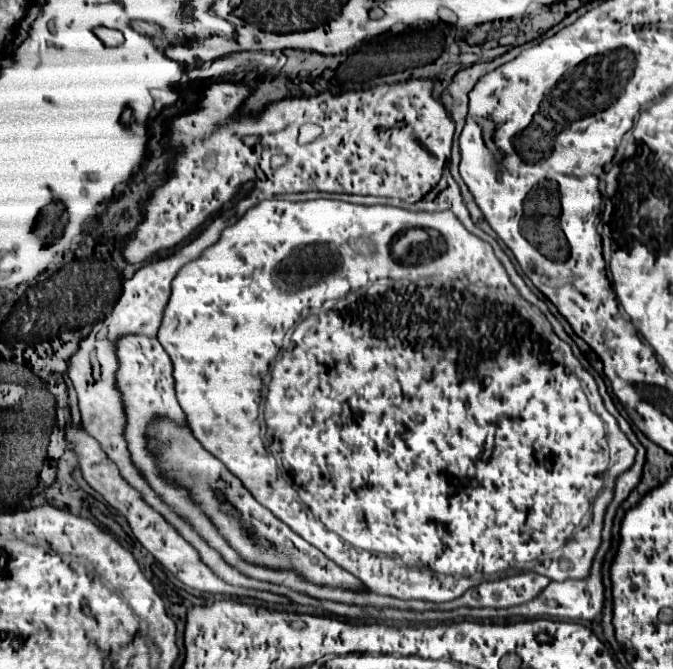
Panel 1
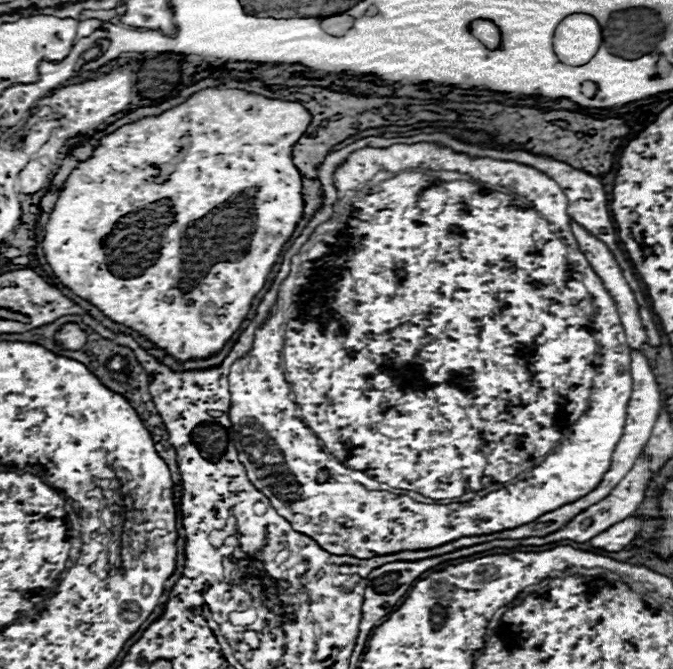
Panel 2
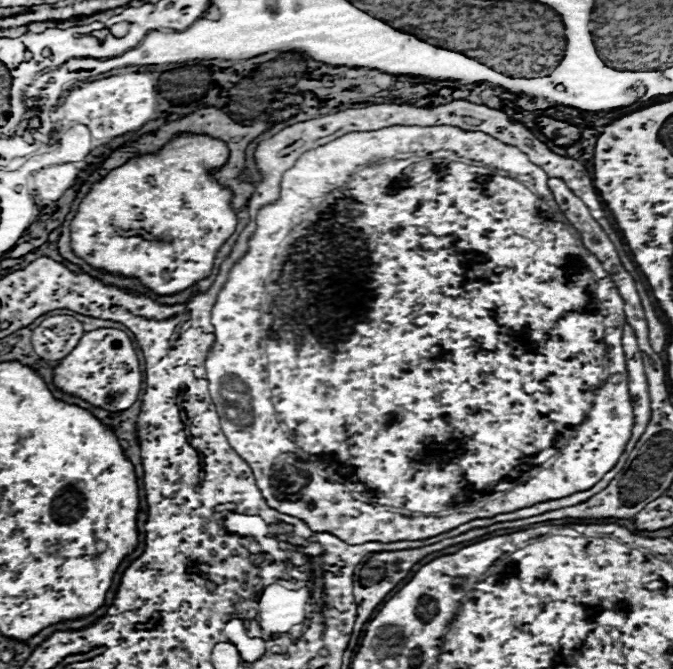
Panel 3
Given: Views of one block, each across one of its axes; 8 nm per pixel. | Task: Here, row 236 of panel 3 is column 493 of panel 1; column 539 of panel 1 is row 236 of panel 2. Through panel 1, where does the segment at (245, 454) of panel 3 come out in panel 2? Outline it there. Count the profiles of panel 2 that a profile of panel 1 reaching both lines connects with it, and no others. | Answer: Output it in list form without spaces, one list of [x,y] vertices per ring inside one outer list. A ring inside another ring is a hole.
[[[392,144],[392,146],[388,146],[388,148],[370,148],[370,146],[368,146],[368,148],[362,148],[362,150],[354,150],[354,152],[350,152],[350,154],[348,154],[348,158],[346,158],[346,162],[344,162],[344,164],[340,164],[340,166],[338,166],[338,168],[336,168],[336,172],[334,172],[334,186],[336,186],[336,190],[338,190],[338,198],[342,198],[342,196],[344,196],[344,192],[346,192],[346,190],[352,190],[352,188],[358,188],[358,186],[360,186],[360,185],[361,185],[361,184],[363,184],[363,183],[365,183],[365,182],[368,182],[368,181],[369,181],[369,180],[370,180],[370,178],[372,178],[372,176],[374,176],[374,174],[378,174],[378,172],[382,172],[382,170],[388,170],[388,172],[400,172],[400,173],[398,173],[398,174],[396,174],[396,175],[395,175],[395,176],[394,176],[394,177],[392,177],[392,178],[390,178],[390,179],[388,179],[388,180],[386,180],[386,181],[384,181],[384,183],[385,183],[385,184],[384,184],[384,186],[382,186],[382,188],[380,188],[380,190],[378,190],[378,192],[374,192],[374,190],[366,190],[366,192],[356,192],[356,196],[354,196],[354,200],[342,200],[342,208],[338,208],[338,206],[336,206],[336,204],[334,204],[334,214],[332,214],[332,218],[330,218],[330,220],[326,220],[326,222],[322,222],[322,224],[320,224],[320,226],[318,226],[318,228],[316,228],[316,230],[314,230],[314,232],[312,232],[312,234],[310,234],[310,238],[308,238],[308,244],[318,244],[318,252],[322,252],[322,256],[318,256],[318,260],[298,260],[298,254],[294,254],[294,256],[292,256],[292,258],[291,258],[291,264],[290,264],[290,273],[289,273],[289,275],[288,275],[288,276],[287,276],[287,277],[286,277],[286,278],[285,278],[285,279],[284,279],[284,282],[282,282],[282,284],[280,284],[280,288],[278,288],[278,302],[276,302],[276,304],[274,304],[274,306],[272,306],[272,308],[270,308],[270,314],[268,314],[268,318],[266,318],[266,320],[265,320],[265,321],[264,321],[264,324],[262,324],[262,326],[260,326],[260,328],[258,328],[258,330],[256,330],[256,334],[254,334],[254,346],[252,346],[252,350],[250,350],[250,352],[248,352],[248,354],[246,354],[246,356],[244,356],[244,358],[238,358],[238,360],[236,360],[236,362],[234,362],[234,364],[232,364],[232,368],[230,368],[230,374],[228,374],[228,388],[230,388],[230,410],[228,410],[228,416],[230,416],[230,422],[232,422],[232,424],[238,424],[238,422],[246,422],[246,430],[244,430],[244,432],[242,432],[242,434],[240,434],[240,438],[238,438],[238,440],[236,440],[236,434],[234,434],[234,446],[236,446],[236,448],[238,448],[238,460],[240,460],[240,462],[242,462],[242,464],[244,464],[244,468],[246,468],[246,474],[248,474],[248,478],[250,478],[250,482],[252,482],[252,484],[254,484],[254,486],[256,486],[256,488],[258,488],[258,490],[260,490],[260,492],[262,492],[262,494],[266,494],[266,496],[268,496],[268,500],[270,500],[270,502],[272,502],[272,506],[274,506],[274,508],[276,508],[276,512],[278,512],[278,514],[280,514],[280,516],[282,516],[282,518],[286,518],[286,520],[288,520],[288,522],[290,522],[290,524],[292,524],[292,528],[294,528],[294,530],[296,530],[296,532],[302,532],[302,534],[306,534],[306,536],[310,536],[310,538],[312,538],[312,540],[316,540],[316,542],[318,542],[318,544],[320,544],[320,546],[322,546],[322,548],[324,548],[324,550],[328,550],[328,552],[332,552],[332,554],[346,554],[346,556],[358,556],[358,558],[362,558],[362,560],[364,560],[364,558],[372,558],[372,556],[380,556],[380,554],[390,554],[390,552],[398,552],[398,550],[422,550],[422,548],[434,548],[434,546],[442,546],[442,544],[446,544],[446,542],[450,542],[450,540],[458,540],[458,538],[460,538],[460,536],[480,536],[480,534],[492,534],[492,532],[500,532],[500,530],[506,530],[506,528],[516,528],[516,526],[522,526],[522,524],[528,524],[528,522],[530,522],[530,520],[536,520],[536,518],[538,518],[538,516],[542,516],[542,514],[546,514],[546,512],[552,512],[552,510],[554,510],[554,508],[558,508],[558,506],[562,506],[562,504],[568,504],[568,502],[574,502],[574,500],[578,500],[578,498],[582,498],[582,496],[586,496],[586,494],[588,494],[588,493],[589,493],[589,492],[592,492],[592,490],[594,490],[594,488],[596,488],[596,486],[598,486],[598,484],[600,484],[600,482],[602,482],[602,476],[604,476],[604,474],[606,474],[606,472],[608,472],[608,468],[610,468],[610,458],[612,458],[612,452],[614,452],[614,448],[616,448],[616,444],[618,444],[618,440],[620,440],[620,436],[622,436],[622,428],[624,428],[624,422],[626,422],[626,404],[628,404],[628,400],[630,400],[630,392],[632,392],[632,376],[630,376],[630,350],[632,350],[632,348],[630,348],[630,346],[628,346],[628,342],[626,342],[626,334],[624,334],[624,328],[622,328],[622,322],[620,322],[620,316],[618,316],[618,310],[616,310],[616,304],[614,304],[614,298],[612,298],[612,296],[610,296],[610,292],[608,292],[608,290],[606,290],[606,288],[604,288],[604,284],[602,284],[602,280],[600,280],[600,278],[598,278],[598,276],[596,276],[596,272],[594,272],[594,270],[592,270],[592,266],[590,266],[590,264],[588,264],[588,260],[586,260],[586,258],[584,258],[584,254],[582,254],[582,252],[580,252],[580,250],[578,250],[578,244],[576,244],[576,240],[574,240],[574,236],[572,236],[572,232],[570,232],[570,224],[568,224],[568,212],[566,212],[566,208],[568,208],[568,200],[566,200],[566,196],[564,196],[564,192],[562,192],[562,190],[560,190],[560,186],[558,186],[558,184],[556,184],[556,182],[554,182],[554,180],[552,180],[552,178],[548,178],[548,176],[546,176],[546,174],[544,174],[544,172],[540,172],[540,170],[536,170],[536,168],[532,168],[532,166],[526,166],[526,164],[520,164],[520,162],[512,162],[512,160],[494,160],[494,158],[470,158],[470,156],[466,156],[466,154],[458,154],[458,152],[454,152],[454,150],[452,150],[452,148],[446,148],[446,146],[430,146],[430,148],[422,148],[422,146],[420,146],[420,144],[412,144],[412,146],[408,146],[408,144]],[[406,168],[418,168],[418,170],[434,170],[434,171],[439,171],[439,170],[446,170],[446,171],[454,171],[454,172],[459,172],[459,173],[464,173],[464,174],[468,174],[468,175],[469,175],[469,176],[470,176],[470,177],[472,177],[472,178],[471,178],[471,179],[472,179],[472,180],[474,180],[474,181],[477,181],[477,182],[468,182],[468,180],[456,180],[456,182],[440,182],[440,184],[438,184],[438,186],[436,186],[436,180],[435,180],[435,178],[433,178],[433,177],[431,177],[431,176],[428,176],[428,175],[426,175],[426,174],[424,174],[424,173],[422,173],[422,172],[414,172],[414,171],[411,171],[411,170],[409,170],[409,171],[403,171],[403,172],[402,172],[402,170],[406,170]],[[478,183],[484,183],[484,184],[486,184],[486,183],[488,183],[488,184],[502,184],[502,186],[488,186],[488,188],[514,188],[514,192],[512,192],[512,194],[502,194],[502,192],[488,192],[488,194],[486,194],[486,192],[484,192],[484,190],[482,190],[482,184],[478,184]],[[472,184],[474,184],[474,186],[472,186]],[[514,194],[516,194],[516,196],[514,196]],[[502,196],[504,196],[504,198],[510,198],[510,202],[506,202],[506,204],[502,204]],[[512,202],[514,202],[514,204],[512,204]],[[508,206],[510,206],[510,216],[508,216],[508,210],[506,210],[506,208],[508,208]],[[548,238],[550,238],[550,242],[548,242]],[[510,244],[522,244],[522,246],[524,246],[524,248],[510,248]],[[498,248],[510,248],[510,272],[508,272],[508,254],[506,254],[506,256],[504,256],[504,254],[502,254],[502,258],[498,258],[498,260],[486,260],[486,252],[488,252],[488,256],[490,256],[490,252],[492,252],[492,250],[494,250],[494,252],[498,252]],[[580,266],[582,266],[582,268],[584,268],[584,270],[582,270],[582,268],[580,268]],[[582,272],[584,272],[584,274],[582,274]],[[532,276],[536,276],[536,280],[530,280],[530,278],[532,278]],[[288,284],[290,284],[290,286],[288,286]],[[578,332],[580,332],[580,334],[578,334]],[[282,338],[284,338],[284,346],[282,346]],[[578,340],[582,340],[582,344],[580,344],[580,342],[578,342]],[[278,348],[282,348],[282,350],[280,350],[280,356],[282,356],[282,360],[280,360],[280,356],[278,356]],[[282,374],[284,374],[284,376],[286,376],[286,380],[284,380],[284,376],[282,376]],[[286,382],[288,382],[288,384],[286,384]],[[290,388],[292,388],[292,392],[290,392]],[[412,392],[414,392],[414,394],[416,394],[416,396],[406,396],[406,394],[412,394]],[[292,398],[294,398],[294,400],[292,400]],[[296,404],[298,404],[298,406],[296,406]],[[446,406],[448,406],[448,408],[446,408]],[[584,408],[586,408],[586,412],[584,412]],[[580,414],[582,414],[582,416],[580,416]],[[298,416],[302,416],[302,420],[300,420],[300,418],[298,418]],[[302,422],[304,422],[304,424],[302,424]],[[308,428],[310,428],[310,430],[308,430]],[[312,432],[314,432],[314,434],[312,434]],[[316,436],[318,436],[318,438],[316,438]],[[320,440],[322,440],[322,442],[320,442]],[[322,448],[326,448],[326,452],[330,452],[330,458],[334,458],[334,460],[338,460],[338,462],[342,462],[342,464],[344,464],[344,466],[346,466],[346,468],[352,468],[352,470],[360,470],[360,472],[366,472],[366,474],[370,474],[370,476],[374,476],[374,478],[376,478],[376,480],[378,480],[378,482],[384,482],[384,484],[388,484],[388,486],[392,486],[392,488],[400,488],[400,490],[412,490],[412,492],[418,492],[418,494],[422,494],[422,496],[430,496],[430,498],[436,498],[436,500],[440,500],[440,498],[460,498],[460,496],[464,496],[464,494],[468,494],[468,492],[478,492],[478,490],[484,490],[484,488],[488,488],[488,486],[492,486],[492,484],[496,484],[496,482],[498,482],[498,484],[506,484],[506,482],[510,482],[510,480],[514,480],[514,478],[516,478],[516,476],[518,476],[518,474],[520,474],[520,475],[519,475],[519,476],[518,476],[518,477],[517,477],[517,482],[516,482],[516,484],[509,484],[509,483],[507,483],[507,484],[506,484],[506,485],[504,485],[504,486],[503,486],[503,487],[502,487],[502,488],[500,488],[500,490],[498,490],[498,492],[490,492],[490,494],[486,494],[486,496],[476,496],[476,498],[472,498],[472,500],[470,500],[470,502],[454,502],[454,504],[448,504],[448,506],[434,506],[434,504],[424,504],[424,503],[420,503],[420,502],[414,502],[414,500],[412,500],[412,498],[408,498],[408,496],[394,496],[394,494],[390,494],[390,492],[372,492],[372,490],[366,490],[366,488],[364,488],[364,486],[362,486],[362,484],[359,484],[359,483],[358,483],[358,482],[352,482],[352,480],[350,480],[350,477],[349,477],[349,476],[348,476],[348,475],[329,475],[329,478],[328,478],[328,480],[326,480],[326,482],[324,482],[324,483],[319,483],[319,482],[318,482],[318,480],[316,480],[316,474],[318,474],[318,472],[322,472],[322,468],[324,468],[324,462],[326,462],[326,460],[324,460],[324,458],[326,458],[326,456],[324,456],[324,450],[322,450]],[[552,450],[558,450],[558,452],[552,452]],[[546,452],[550,452],[550,456],[546,456],[546,460],[542,460],[542,458],[544,458],[544,454],[546,454]],[[530,456],[532,456],[532,458],[534,458],[534,462],[530,462]],[[526,460],[528,460],[528,462],[530,462],[530,464],[532,464],[532,466],[534,466],[534,464],[536,464],[536,460],[542,460],[542,464],[538,464],[538,465],[537,465],[537,466],[534,466],[534,467],[532,467],[532,468],[530,468],[530,469],[528,469],[528,470],[526,470]],[[524,470],[526,470],[526,471],[524,471]],[[310,480],[312,480],[312,481],[311,481],[311,482],[310,482]],[[306,482],[309,482],[309,483],[307,483],[307,484],[306,484]],[[298,484],[302,484],[302,488],[298,488]]]

